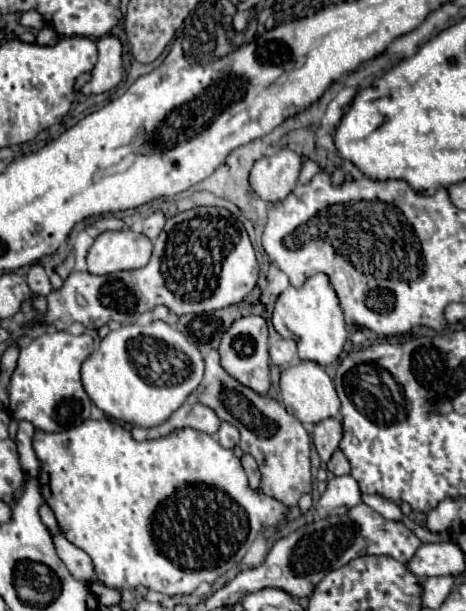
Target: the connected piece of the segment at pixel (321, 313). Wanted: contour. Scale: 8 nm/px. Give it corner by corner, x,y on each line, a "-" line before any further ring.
315,274
301,288
289,286
283,292
277,298
277,304
273,310
273,326
283,338
297,342
301,360
317,362
321,366
329,366
337,362
339,354
343,352
343,344
347,340
347,328
345,328
341,306
325,274

